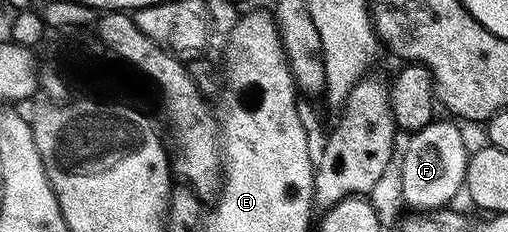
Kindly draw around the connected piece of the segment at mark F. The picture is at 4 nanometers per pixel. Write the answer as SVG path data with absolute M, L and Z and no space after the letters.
M445 118L435 119L420 131L407 137L407 144L402 156L400 184L405 202L411 209L433 211L449 205L458 192L461 193L466 180L468 147L455 121Z

